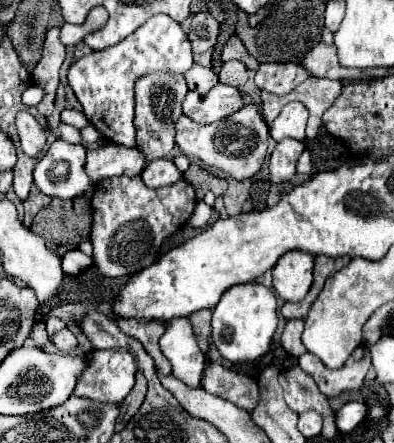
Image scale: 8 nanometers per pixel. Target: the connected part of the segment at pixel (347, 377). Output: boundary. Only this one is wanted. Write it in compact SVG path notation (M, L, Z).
M359 346L339 370L329 370L321 364L321 360L315 354L307 352L299 358L299 366L309 376L313 376L315 384L327 398L333 398L339 396L341 392L349 392L349 390L353 392L361 388L363 378L371 366L371 356L367 348Z

